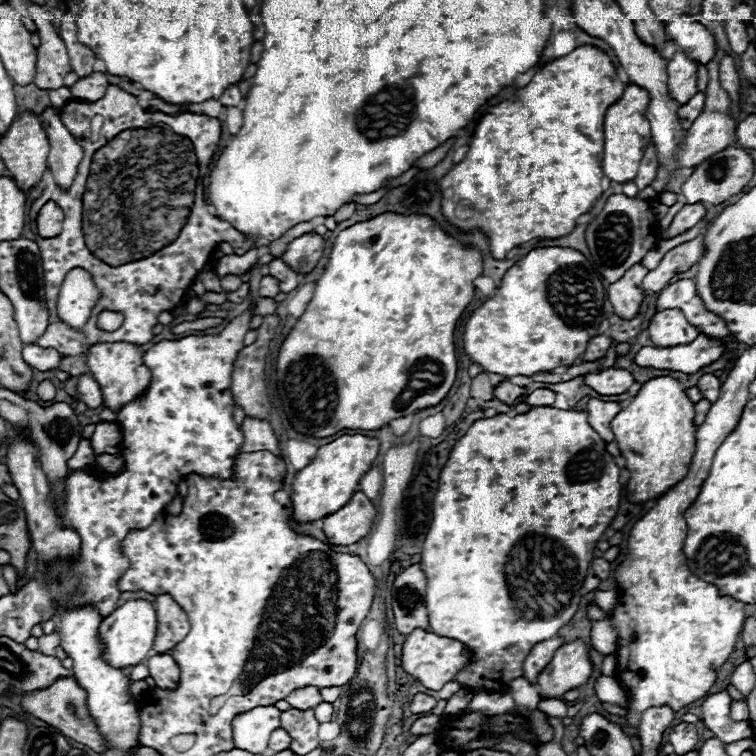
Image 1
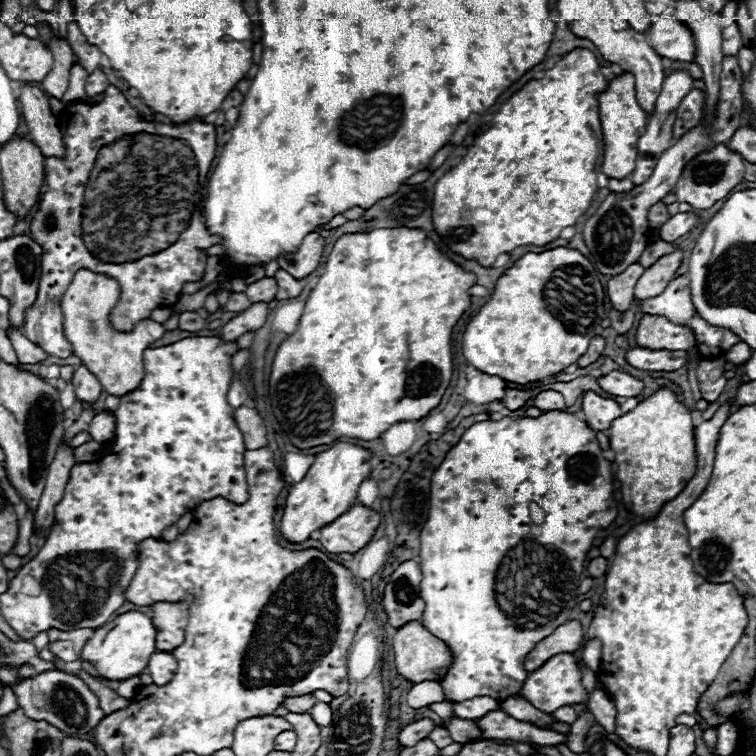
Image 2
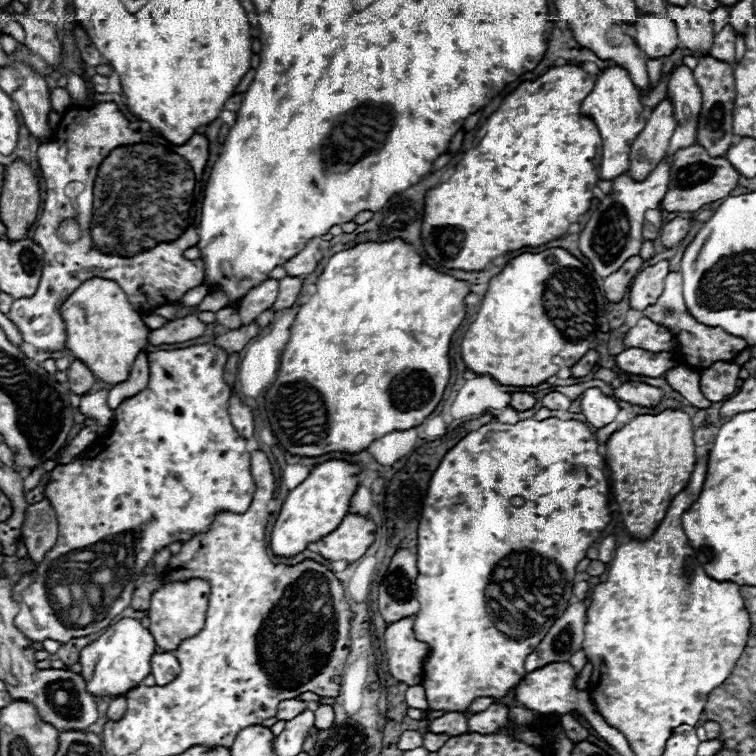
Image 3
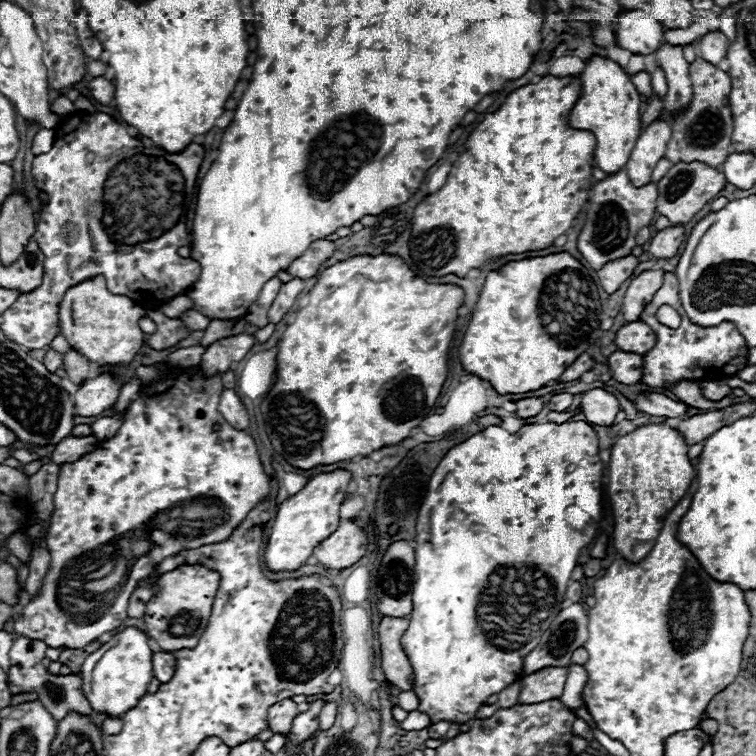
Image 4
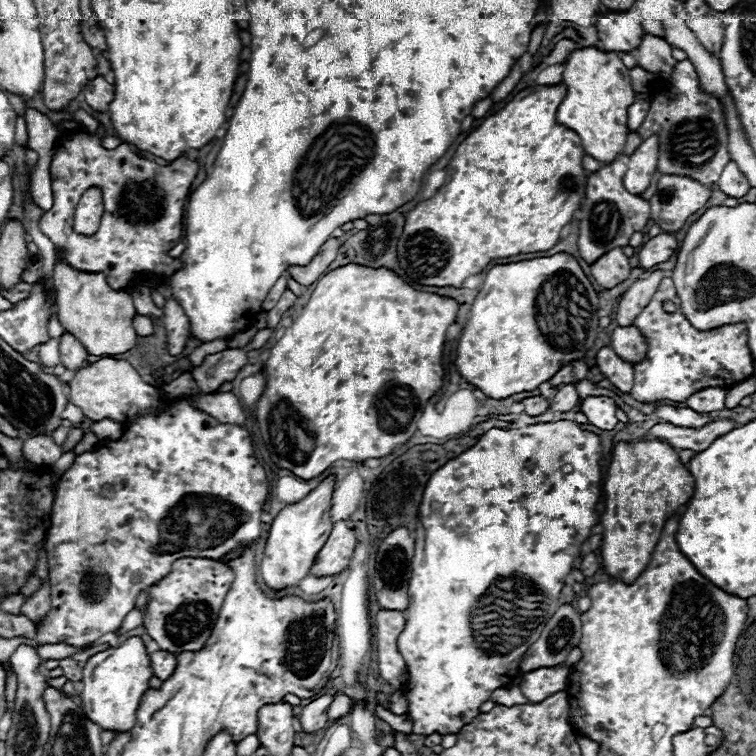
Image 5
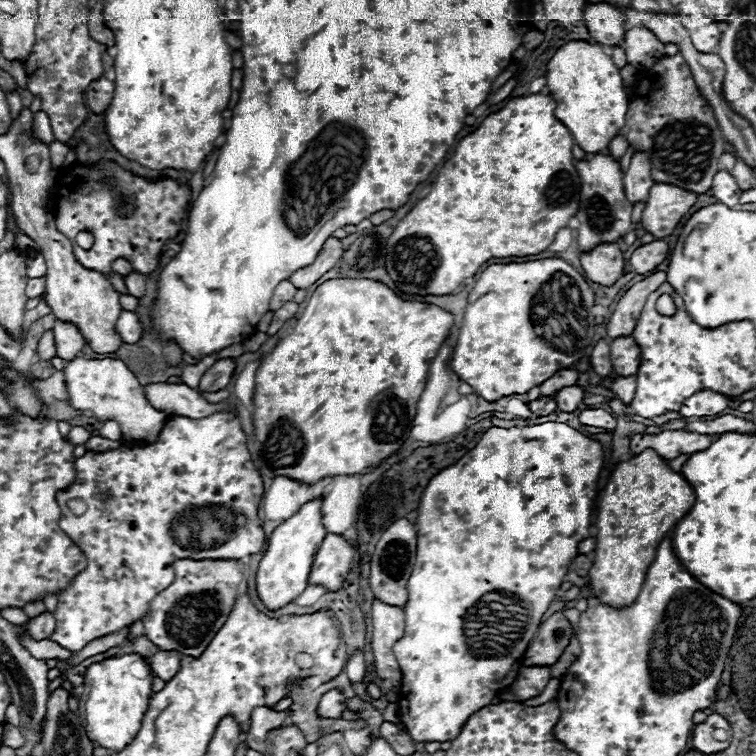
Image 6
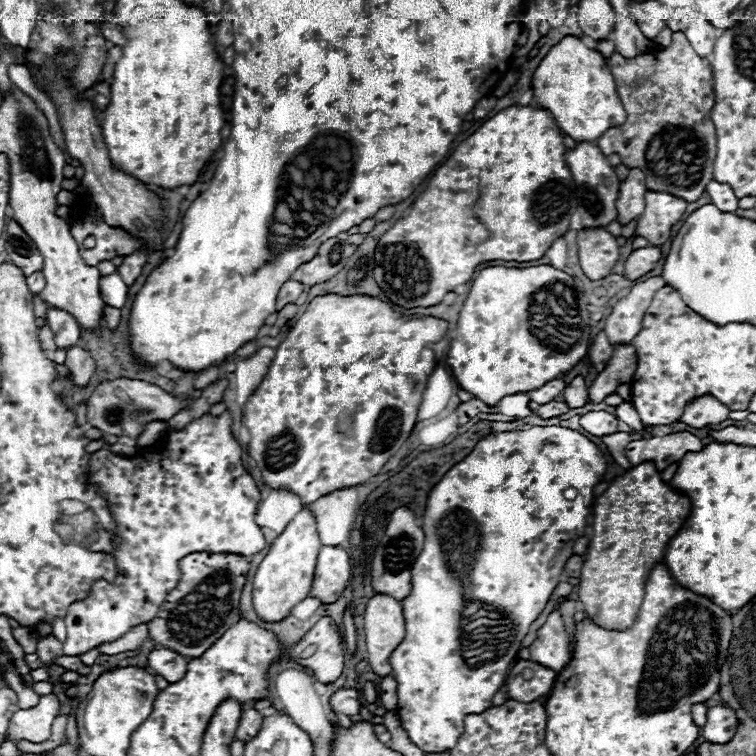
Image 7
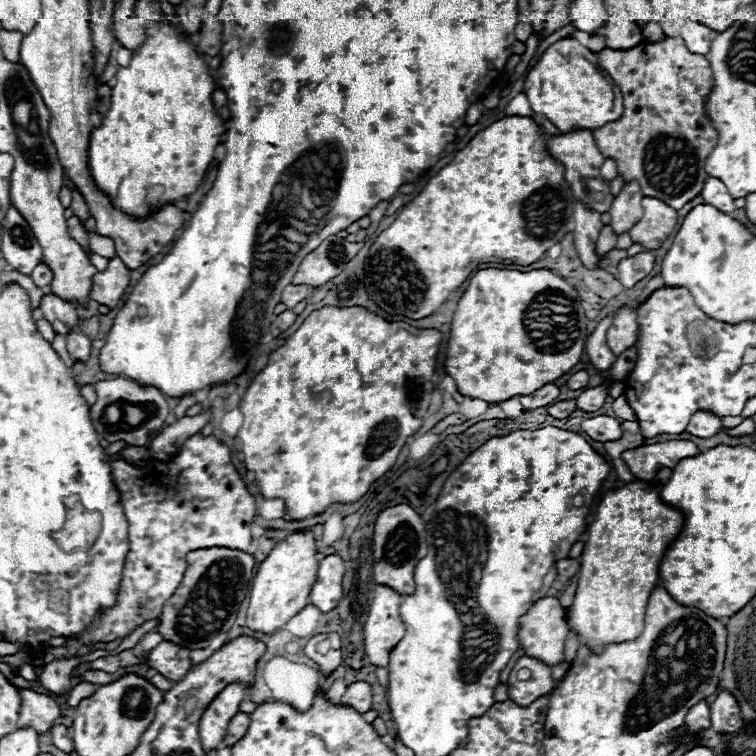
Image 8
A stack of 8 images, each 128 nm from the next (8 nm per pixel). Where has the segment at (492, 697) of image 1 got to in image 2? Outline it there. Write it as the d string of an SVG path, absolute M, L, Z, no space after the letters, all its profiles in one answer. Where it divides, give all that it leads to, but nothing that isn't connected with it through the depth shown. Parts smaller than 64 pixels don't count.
M478 696L472 698L472 700L466 700L466 702L454 704L452 710L454 710L454 716L458 716L458 718L478 720L478 718L482 718L486 712L490 712L490 710L494 710L494 708L498 708L498 706L500 706L498 700L494 700L494 698L490 696Z

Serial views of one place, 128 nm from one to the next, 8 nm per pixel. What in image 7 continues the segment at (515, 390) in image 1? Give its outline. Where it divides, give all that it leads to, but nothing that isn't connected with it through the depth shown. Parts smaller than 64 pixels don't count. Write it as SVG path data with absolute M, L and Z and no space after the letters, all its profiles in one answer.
M548 402L548 404L542 404L540 410L536 412L538 416L542 418L552 418L552 416L560 416L560 414L566 414L570 410L570 406L566 406L566 402Z

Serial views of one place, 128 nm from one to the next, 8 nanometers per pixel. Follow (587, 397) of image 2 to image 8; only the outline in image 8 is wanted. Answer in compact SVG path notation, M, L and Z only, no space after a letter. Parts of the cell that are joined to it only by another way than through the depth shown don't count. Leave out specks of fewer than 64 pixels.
M594 416L582 422L582 430L596 442L614 442L622 438L622 424L610 416Z

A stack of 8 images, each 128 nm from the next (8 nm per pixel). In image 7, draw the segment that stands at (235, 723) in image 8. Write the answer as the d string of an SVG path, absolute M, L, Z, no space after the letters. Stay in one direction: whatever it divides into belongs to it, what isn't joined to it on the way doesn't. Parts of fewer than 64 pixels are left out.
M244 710L238 722L238 728L236 728L236 740L248 742L250 738L258 734L260 724L262 724L262 716L256 710Z

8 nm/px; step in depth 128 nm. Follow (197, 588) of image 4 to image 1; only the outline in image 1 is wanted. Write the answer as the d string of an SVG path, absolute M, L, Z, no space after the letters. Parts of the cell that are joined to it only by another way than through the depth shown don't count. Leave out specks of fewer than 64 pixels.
M168 594L156 598L154 610L158 618L158 632L156 632L152 650L162 654L172 650L178 642L182 642L182 638L190 630L190 624L184 610Z

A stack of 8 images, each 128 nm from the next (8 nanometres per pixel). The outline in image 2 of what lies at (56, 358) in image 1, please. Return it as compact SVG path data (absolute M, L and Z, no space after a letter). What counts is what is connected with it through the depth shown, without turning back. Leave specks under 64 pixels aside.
M10 326L10 330L8 330L6 334L8 334L8 338L10 338L10 342L12 342L14 350L16 350L16 356L18 356L18 362L20 362L20 364L38 364L40 360L44 360L44 358L48 356L40 346L32 344L32 342L30 342L20 330L16 330L14 326Z

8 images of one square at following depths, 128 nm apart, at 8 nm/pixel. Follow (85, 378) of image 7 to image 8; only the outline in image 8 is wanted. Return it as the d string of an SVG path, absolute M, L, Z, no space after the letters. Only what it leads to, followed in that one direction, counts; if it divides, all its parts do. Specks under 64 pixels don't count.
M72 330L66 334L66 344L68 352L74 360L86 360L90 354L90 338L82 334L80 330Z

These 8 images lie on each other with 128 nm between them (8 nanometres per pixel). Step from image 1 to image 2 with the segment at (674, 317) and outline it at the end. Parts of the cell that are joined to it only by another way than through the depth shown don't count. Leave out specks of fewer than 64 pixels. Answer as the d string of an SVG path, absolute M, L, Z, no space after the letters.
M644 314L636 328L636 344L650 346L650 350L690 350L694 346L694 334L686 326L678 326L668 322L662 316Z

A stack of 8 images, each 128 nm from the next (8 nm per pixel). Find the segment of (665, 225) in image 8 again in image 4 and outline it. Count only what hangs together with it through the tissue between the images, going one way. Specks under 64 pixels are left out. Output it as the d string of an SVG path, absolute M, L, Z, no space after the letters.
M678 162L658 182L656 212L660 216L666 216L672 226L686 224L706 202L710 202L718 196L718 192L724 188L724 184L726 184L726 178L720 170L714 170L702 162L690 162L690 164Z

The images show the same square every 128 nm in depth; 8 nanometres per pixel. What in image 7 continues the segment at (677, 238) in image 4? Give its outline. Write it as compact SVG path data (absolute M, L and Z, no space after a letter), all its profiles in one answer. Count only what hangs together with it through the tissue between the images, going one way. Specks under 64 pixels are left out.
M656 246L638 248L638 250L634 250L626 258L626 262L624 262L624 276L628 280L638 280L646 272L650 272L656 266L658 260L660 260L660 250Z

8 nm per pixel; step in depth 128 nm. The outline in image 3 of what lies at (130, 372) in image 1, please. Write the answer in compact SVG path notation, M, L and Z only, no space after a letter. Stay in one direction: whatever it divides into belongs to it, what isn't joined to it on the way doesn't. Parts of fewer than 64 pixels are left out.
M104 278L82 282L62 304L60 316L66 324L66 348L80 358L98 380L108 386L128 380L138 352L148 344L150 330L116 282Z

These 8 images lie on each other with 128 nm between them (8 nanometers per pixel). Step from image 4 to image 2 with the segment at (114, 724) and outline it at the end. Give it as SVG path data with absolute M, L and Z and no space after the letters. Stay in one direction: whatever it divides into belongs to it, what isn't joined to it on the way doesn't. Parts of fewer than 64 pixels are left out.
M134 676L134 678L130 678L130 680L124 680L124 682L122 682L114 692L116 692L118 696L130 700L130 698L134 698L134 696L138 694L140 688L142 688L142 682L140 682L138 676Z

